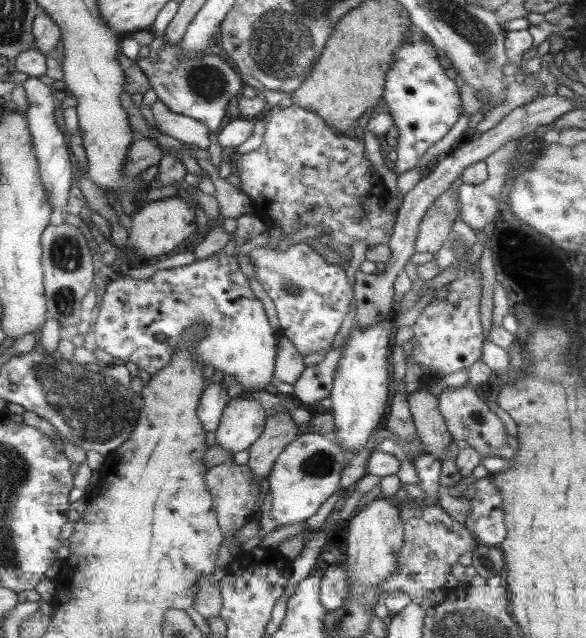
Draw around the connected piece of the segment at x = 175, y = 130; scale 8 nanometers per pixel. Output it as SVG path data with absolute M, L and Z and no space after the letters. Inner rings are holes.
M158 100L148 107L153 113L156 129L161 133L170 135L183 145L194 145L197 149L210 150L209 129L203 123L185 115L172 113Z

